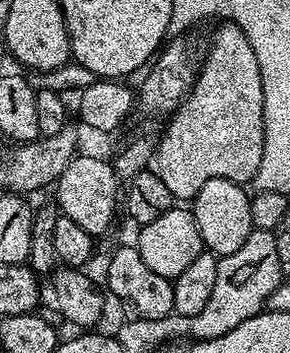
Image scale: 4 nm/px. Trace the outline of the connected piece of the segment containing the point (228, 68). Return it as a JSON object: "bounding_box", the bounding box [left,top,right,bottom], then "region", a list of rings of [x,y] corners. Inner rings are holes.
{"bounding_box":[152,21,264,201],"region":[[[222,21],[219,24],[214,31],[214,36],[210,39],[210,48],[204,51],[204,58],[198,68],[198,79],[194,82],[194,90],[186,96],[178,110],[169,116],[170,124],[167,125],[166,131],[164,127],[161,132],[158,150],[152,160],[153,171],[160,177],[160,181],[164,181],[168,193],[172,193],[175,200],[178,201],[193,200],[194,194],[204,185],[204,181],[209,179],[227,179],[233,183],[249,184],[253,180],[256,169],[260,169],[260,157],[264,149],[264,89],[260,81],[260,65],[256,65],[256,53],[252,49],[252,45],[248,45],[248,37],[244,37],[240,28],[232,21]]]}

